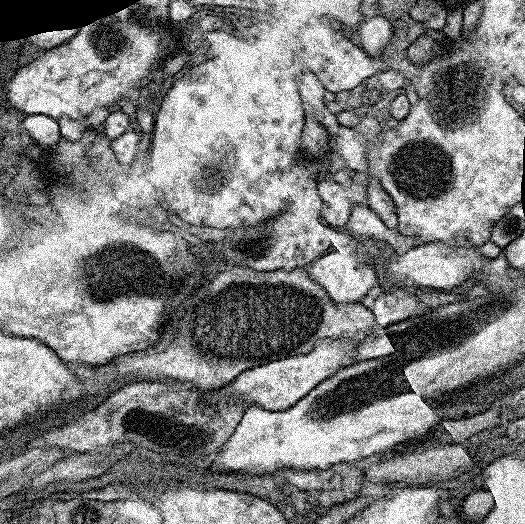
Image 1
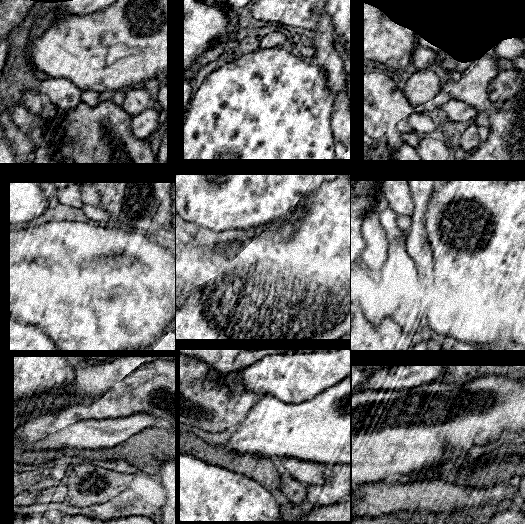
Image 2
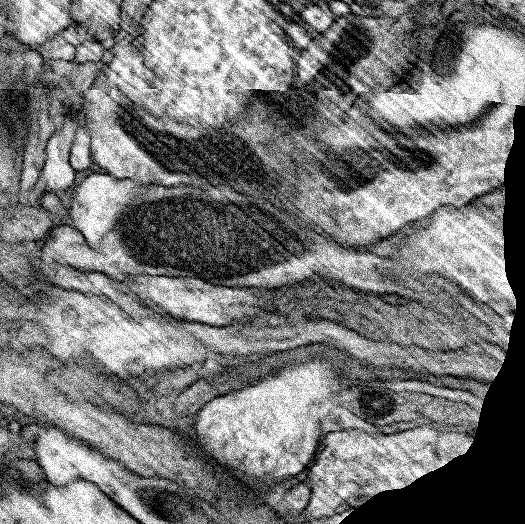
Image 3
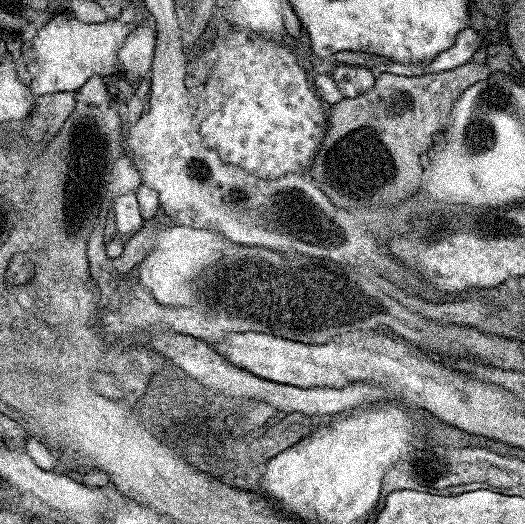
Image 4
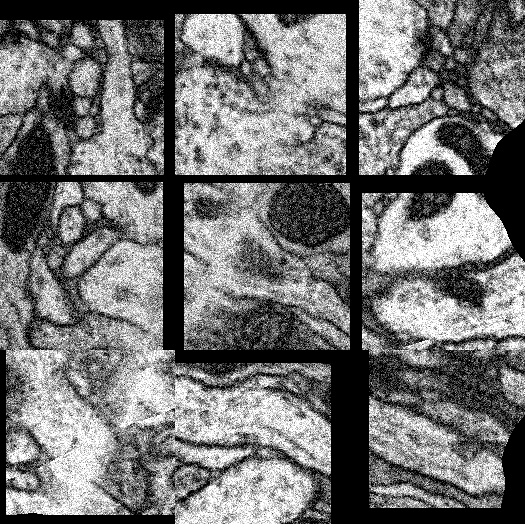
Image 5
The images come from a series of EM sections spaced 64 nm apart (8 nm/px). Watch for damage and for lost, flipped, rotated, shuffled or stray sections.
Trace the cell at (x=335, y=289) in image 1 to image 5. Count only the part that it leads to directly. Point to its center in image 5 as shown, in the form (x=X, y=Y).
(x=128, y=283)

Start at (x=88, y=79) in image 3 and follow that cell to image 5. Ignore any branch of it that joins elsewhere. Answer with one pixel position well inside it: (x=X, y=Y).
(x=85, y=127)

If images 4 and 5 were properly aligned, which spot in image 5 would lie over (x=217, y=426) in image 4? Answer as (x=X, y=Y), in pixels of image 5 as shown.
(x=129, y=455)

